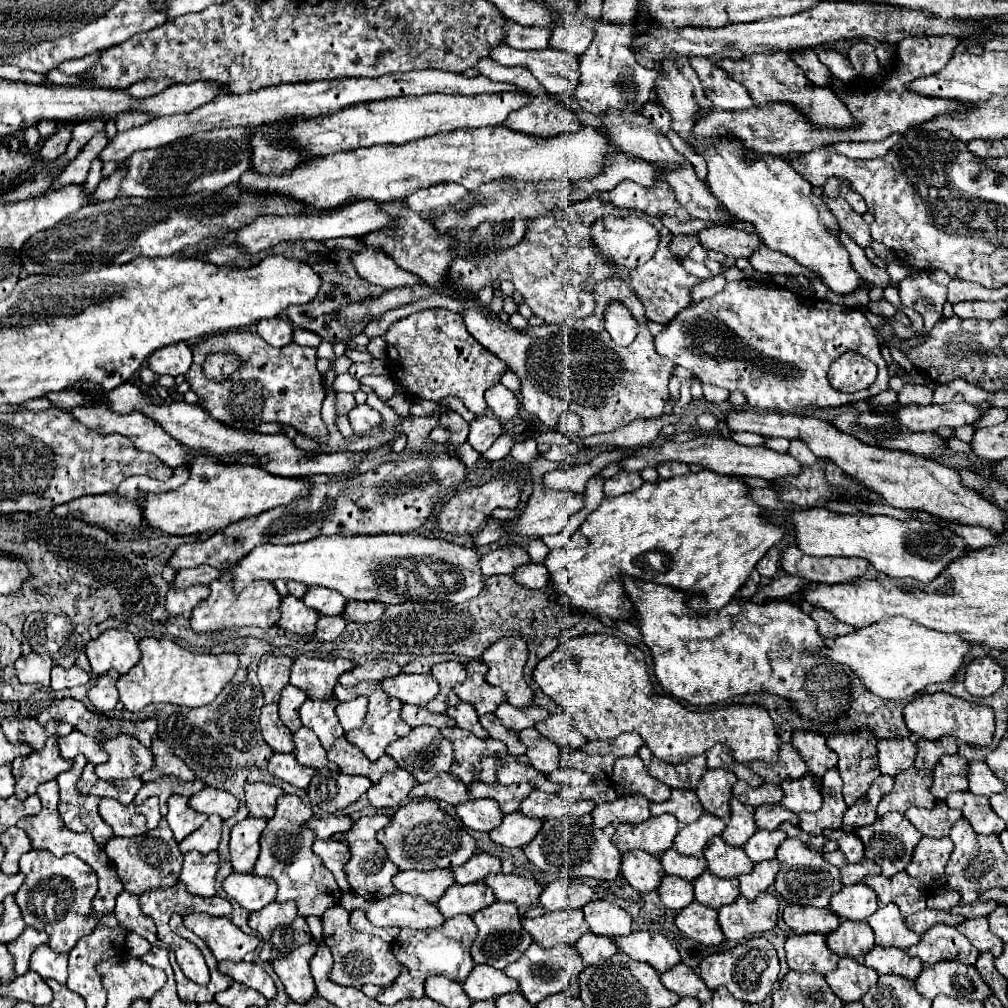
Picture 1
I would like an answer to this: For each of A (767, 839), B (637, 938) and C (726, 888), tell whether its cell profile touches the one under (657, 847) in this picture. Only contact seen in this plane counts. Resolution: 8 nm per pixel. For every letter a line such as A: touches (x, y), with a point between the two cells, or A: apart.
A: apart
B: apart
C: apart

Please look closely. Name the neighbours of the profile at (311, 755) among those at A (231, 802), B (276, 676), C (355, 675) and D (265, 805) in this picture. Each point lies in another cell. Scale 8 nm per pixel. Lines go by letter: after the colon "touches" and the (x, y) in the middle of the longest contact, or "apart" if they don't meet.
A: apart
B: apart
C: apart
D: apart

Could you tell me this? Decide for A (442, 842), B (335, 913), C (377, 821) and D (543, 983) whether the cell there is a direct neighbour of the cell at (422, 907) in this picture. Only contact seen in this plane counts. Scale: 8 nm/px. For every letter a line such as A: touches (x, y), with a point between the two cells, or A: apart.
A: apart
B: touches (344, 906)
C: touches (371, 900)
D: apart

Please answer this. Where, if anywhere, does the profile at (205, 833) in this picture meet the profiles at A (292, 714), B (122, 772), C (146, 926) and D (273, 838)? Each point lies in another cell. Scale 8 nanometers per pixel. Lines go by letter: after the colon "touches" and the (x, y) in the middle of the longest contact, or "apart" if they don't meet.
A: apart
B: apart
C: apart
D: apart

